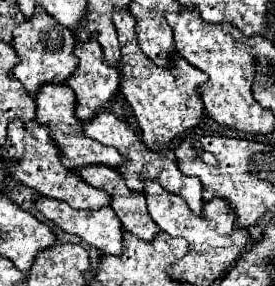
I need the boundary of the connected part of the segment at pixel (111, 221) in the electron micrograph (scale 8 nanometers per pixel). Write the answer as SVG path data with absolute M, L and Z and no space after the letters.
M39 197L37 209L63 231L93 245L101 255L121 255L123 227L111 207L103 207L99 211L79 211L71 209L67 203L59 203L57 199Z

